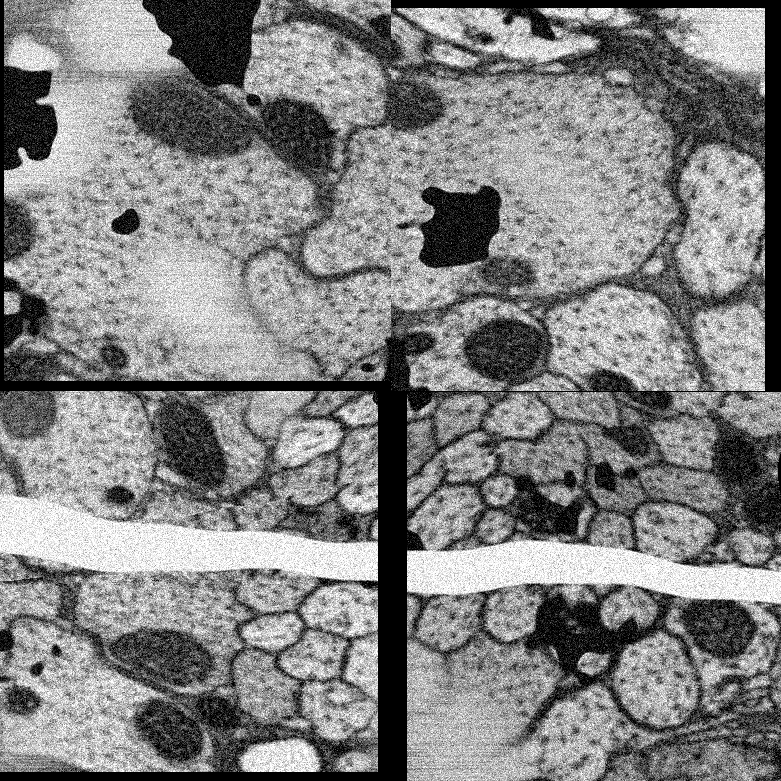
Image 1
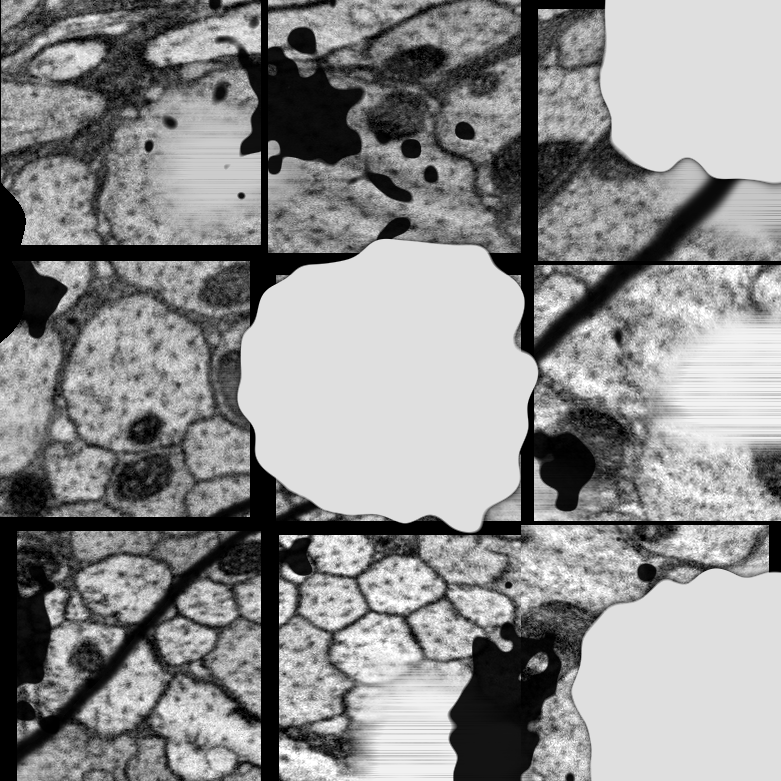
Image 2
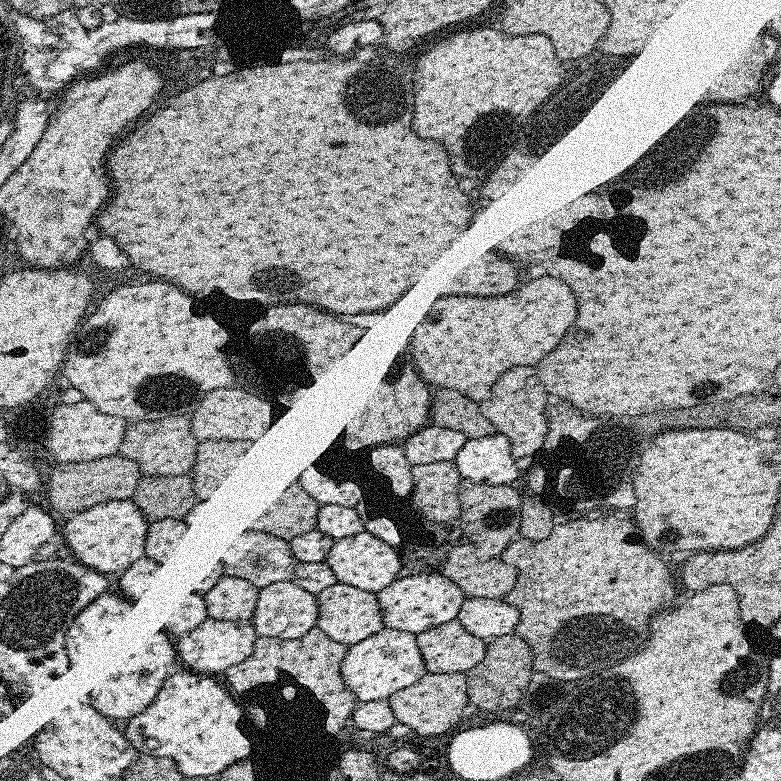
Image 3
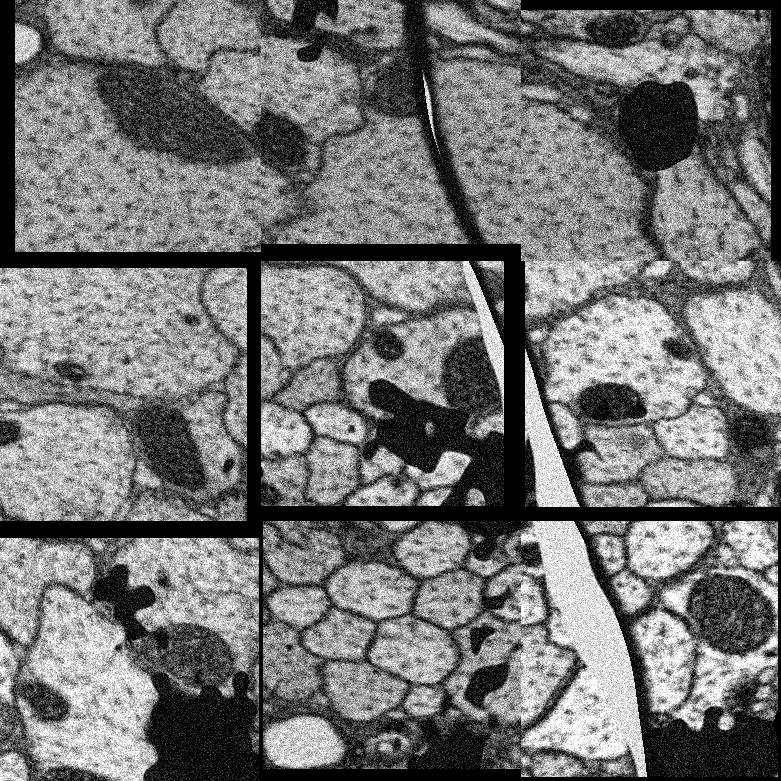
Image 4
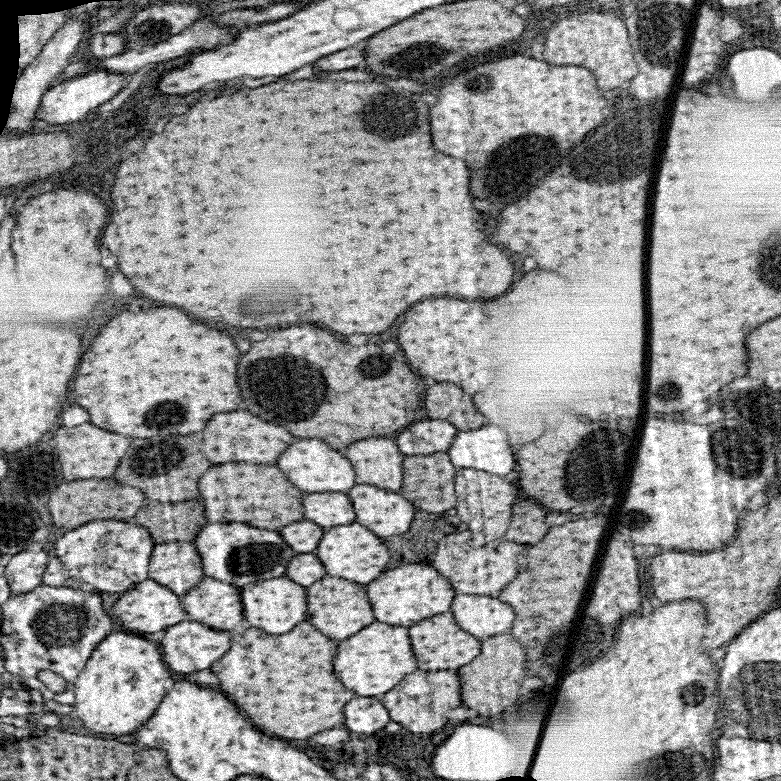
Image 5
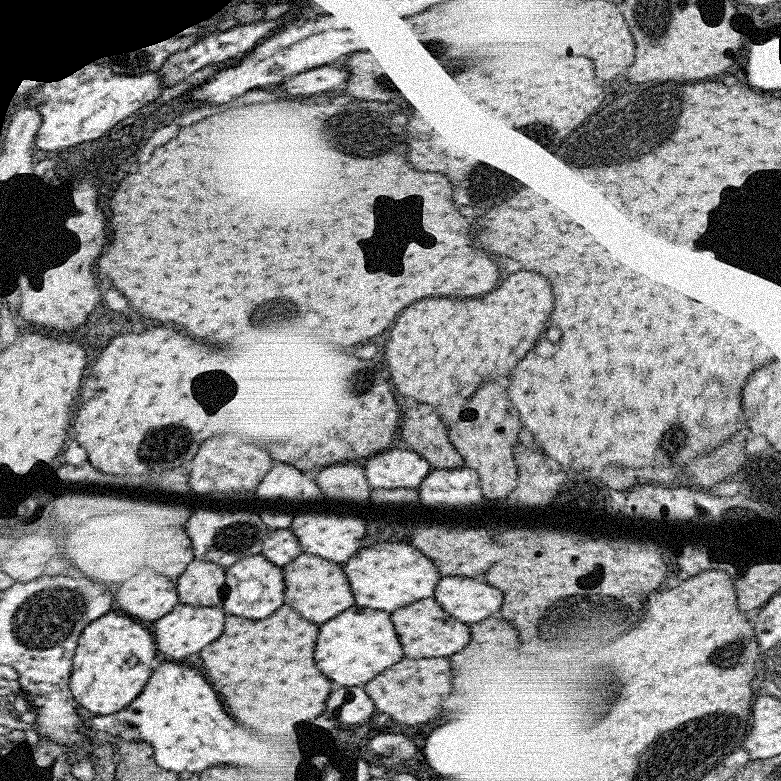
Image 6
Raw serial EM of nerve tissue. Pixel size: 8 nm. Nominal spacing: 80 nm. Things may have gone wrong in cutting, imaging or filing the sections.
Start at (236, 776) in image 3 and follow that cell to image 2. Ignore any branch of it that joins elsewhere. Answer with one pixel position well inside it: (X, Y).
(248, 780)

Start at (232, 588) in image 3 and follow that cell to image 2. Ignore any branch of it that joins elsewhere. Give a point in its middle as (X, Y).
(206, 601)

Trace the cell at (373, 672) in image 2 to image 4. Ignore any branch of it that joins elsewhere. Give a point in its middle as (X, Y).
(421, 653)

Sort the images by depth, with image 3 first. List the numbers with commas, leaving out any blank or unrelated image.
3, 4, 6, 1, 5, 2

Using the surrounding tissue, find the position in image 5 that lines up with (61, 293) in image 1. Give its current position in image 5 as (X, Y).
(727, 328)

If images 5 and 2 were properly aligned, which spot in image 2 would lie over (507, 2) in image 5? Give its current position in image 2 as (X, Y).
(513, 0)

